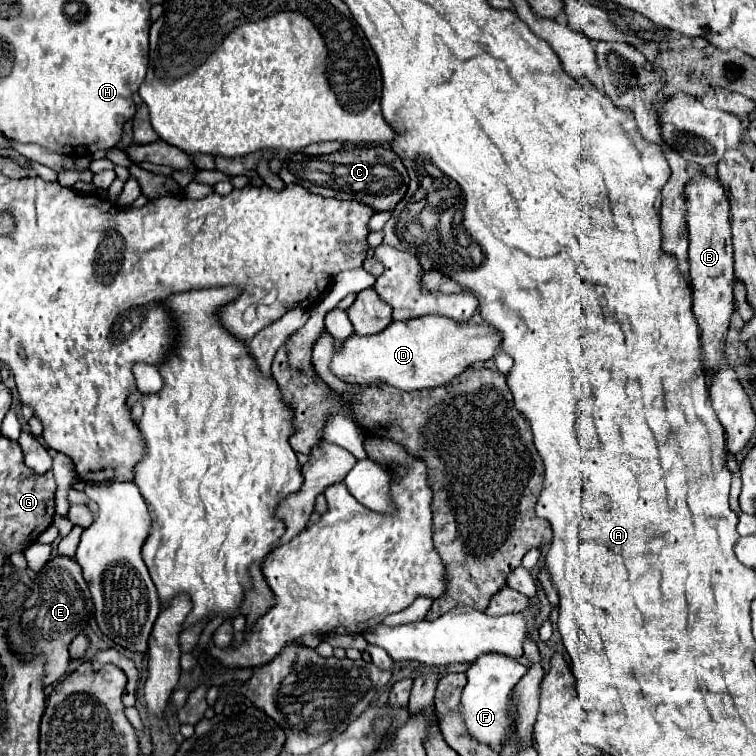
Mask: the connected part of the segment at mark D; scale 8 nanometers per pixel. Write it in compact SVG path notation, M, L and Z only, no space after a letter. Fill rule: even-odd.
M419 317L413 321L393 321L379 335L357 335L345 339L333 353L329 369L341 381L353 385L393 385L403 391L443 385L465 367L491 359L501 341L491 325L459 325L447 317Z

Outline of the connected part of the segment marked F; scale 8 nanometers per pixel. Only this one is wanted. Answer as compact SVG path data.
M479 657L467 669L467 685L461 693L459 701L459 715L465 721L465 729L471 739L489 745L500 751L507 737L513 735L513 715L509 713L509 695L513 685L523 677L527 667L519 661L509 661L509 657Z

